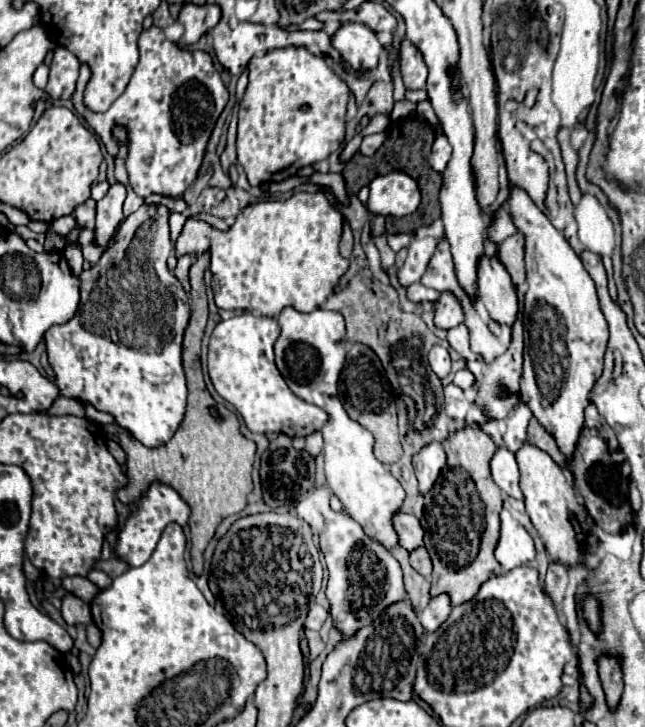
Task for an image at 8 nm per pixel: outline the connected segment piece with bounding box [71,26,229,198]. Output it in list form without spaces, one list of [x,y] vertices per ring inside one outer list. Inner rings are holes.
[[[151,26],[141,34],[139,50],[141,58],[127,90],[117,98],[117,102],[111,104],[107,112],[89,112],[83,103],[87,80],[91,77],[87,64],[82,64],[80,68],[77,90],[71,100],[75,110],[97,132],[111,156],[119,150],[111,132],[113,124],[123,124],[127,128],[129,146],[125,164],[129,184],[137,196],[147,198],[149,194],[161,194],[179,198],[197,178],[211,130],[227,104],[229,94],[207,52],[191,52],[181,48],[177,42],[169,42],[157,26]]]

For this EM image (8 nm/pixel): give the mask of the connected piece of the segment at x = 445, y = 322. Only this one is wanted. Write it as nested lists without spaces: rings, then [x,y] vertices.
[[[443,292],[439,302],[435,302],[435,326],[441,330],[455,328],[463,322],[463,310],[459,300],[451,292]]]

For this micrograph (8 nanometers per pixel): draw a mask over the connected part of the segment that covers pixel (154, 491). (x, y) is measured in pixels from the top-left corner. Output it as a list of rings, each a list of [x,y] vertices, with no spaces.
[[[153,482],[143,492],[143,496],[139,498],[135,512],[131,512],[127,516],[125,526],[119,530],[119,538],[117,538],[117,544],[115,544],[115,556],[125,560],[129,566],[145,564],[151,558],[151,554],[157,546],[157,540],[159,540],[161,532],[165,530],[165,526],[171,524],[171,522],[177,522],[177,524],[185,526],[189,516],[191,516],[191,510],[189,510],[187,502],[179,496],[177,490],[173,490],[169,484]]]

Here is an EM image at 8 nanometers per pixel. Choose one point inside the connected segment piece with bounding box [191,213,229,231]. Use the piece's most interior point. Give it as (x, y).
(217, 223)

